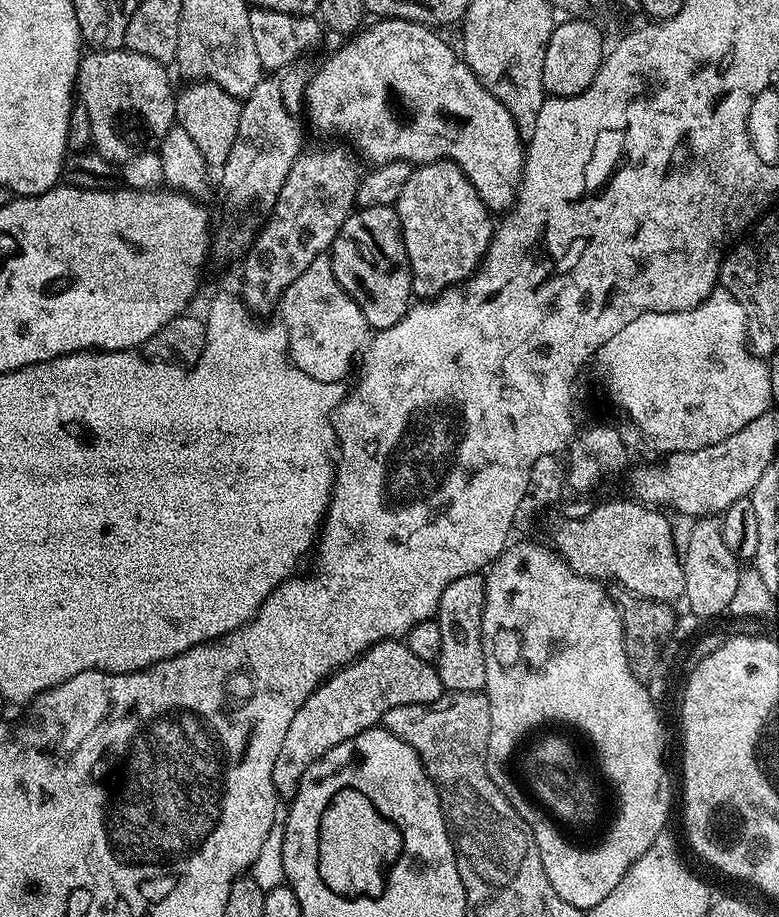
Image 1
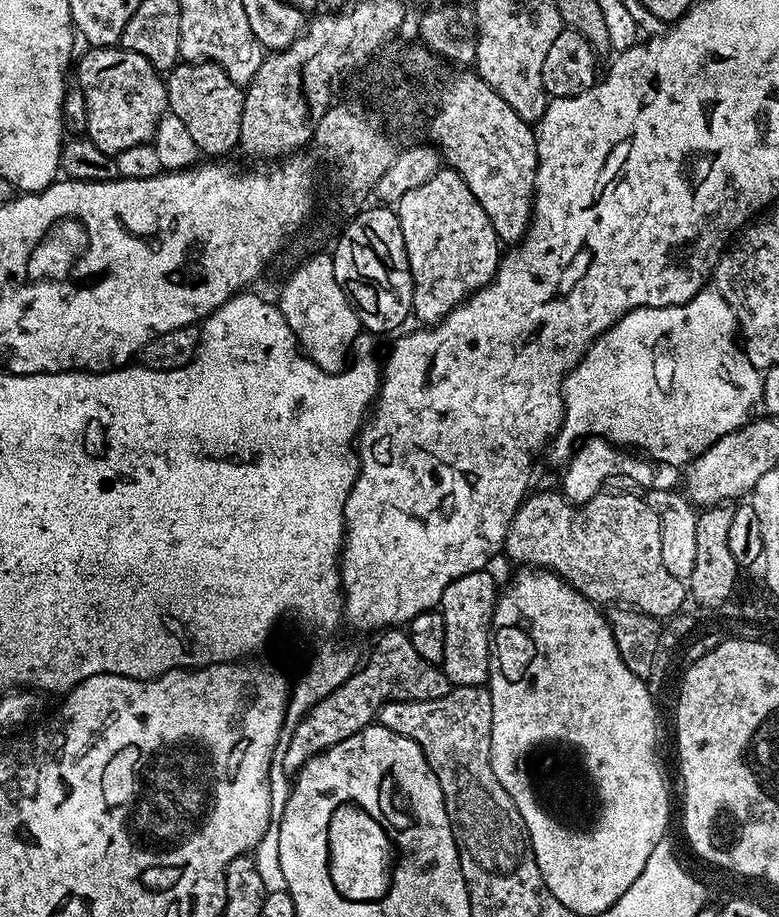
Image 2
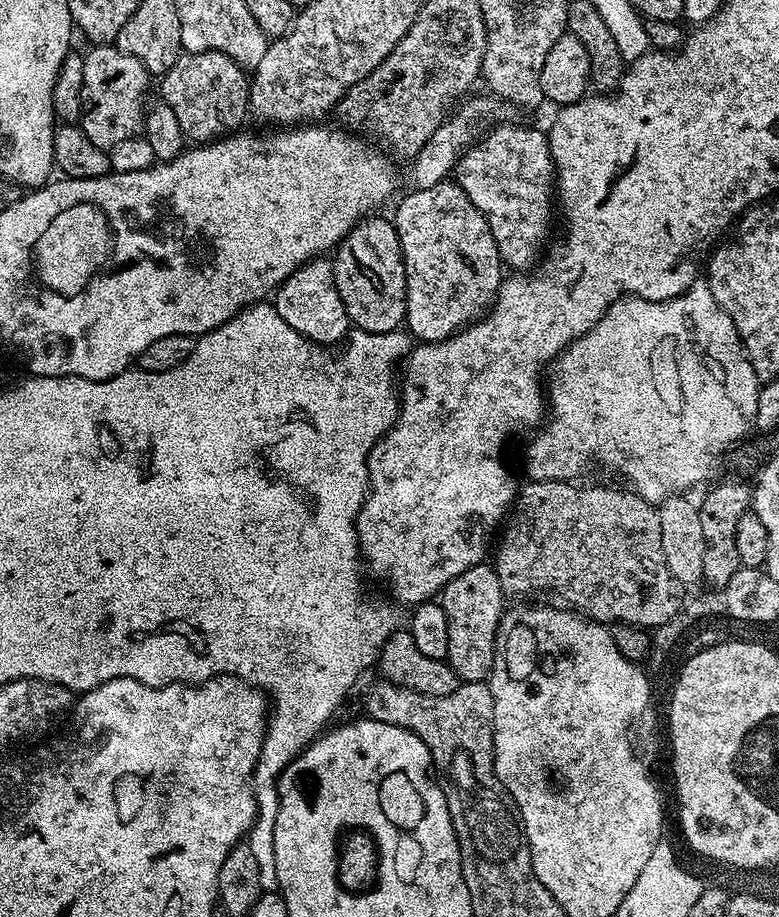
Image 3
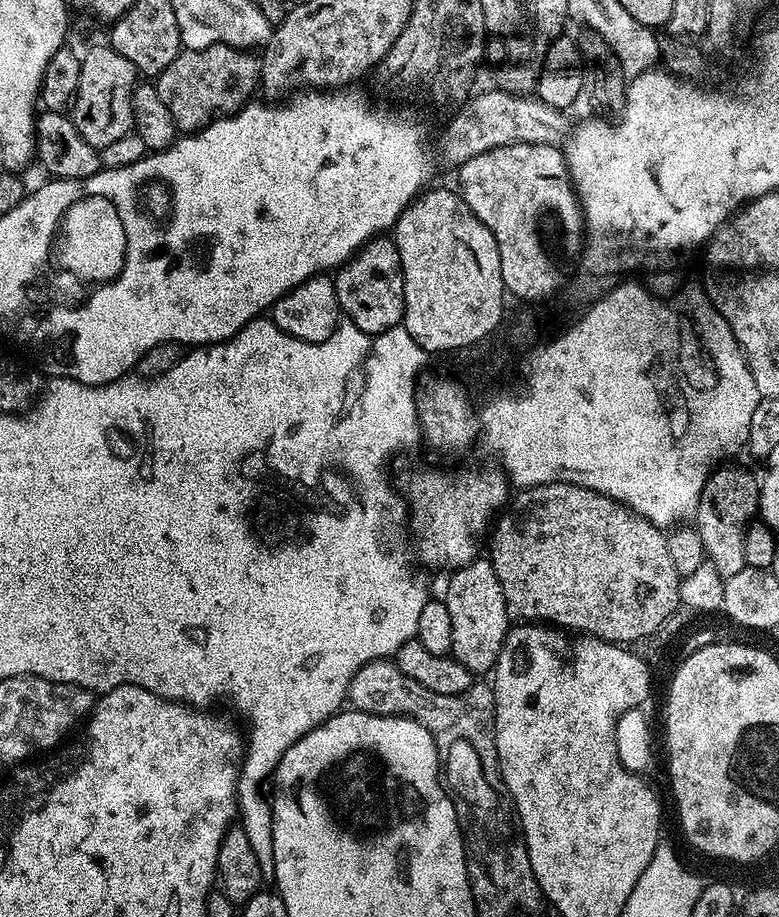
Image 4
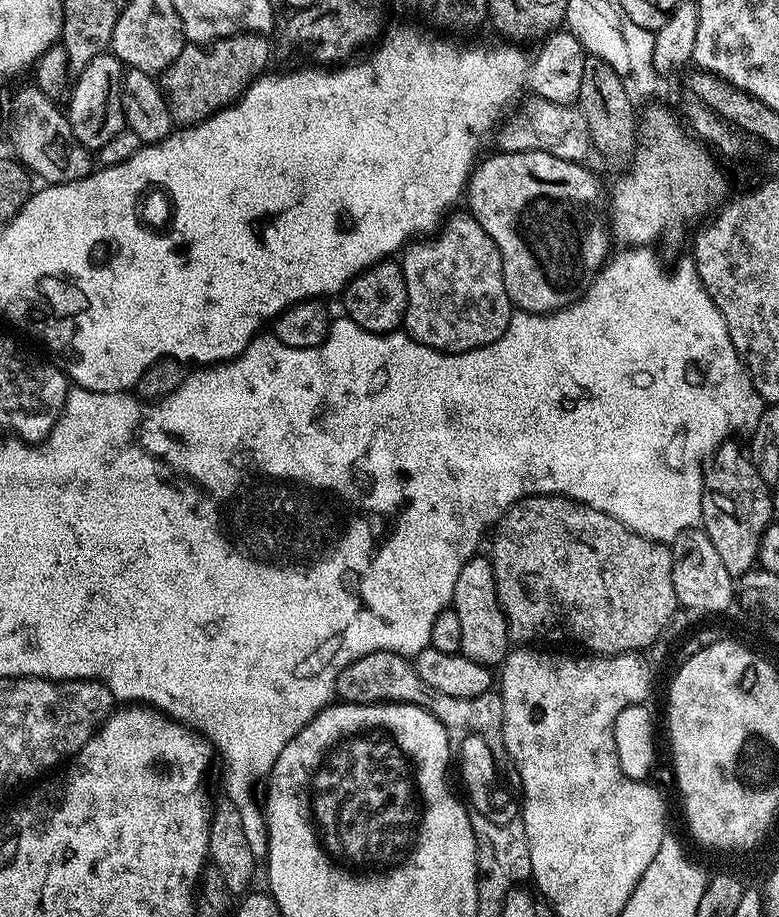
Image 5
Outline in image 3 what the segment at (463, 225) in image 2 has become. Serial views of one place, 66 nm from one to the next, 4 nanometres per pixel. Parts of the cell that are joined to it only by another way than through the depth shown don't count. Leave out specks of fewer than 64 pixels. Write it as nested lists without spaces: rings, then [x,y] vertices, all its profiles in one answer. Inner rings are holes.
[[[443,180],[430,190],[412,190],[409,196],[396,208],[394,223],[401,242],[401,254],[405,264],[405,316],[403,323],[407,331],[417,341],[437,344],[439,340],[450,338],[462,328],[480,319],[496,299],[502,279],[502,261],[494,234],[486,226],[486,218],[470,202],[466,190],[458,182]]]

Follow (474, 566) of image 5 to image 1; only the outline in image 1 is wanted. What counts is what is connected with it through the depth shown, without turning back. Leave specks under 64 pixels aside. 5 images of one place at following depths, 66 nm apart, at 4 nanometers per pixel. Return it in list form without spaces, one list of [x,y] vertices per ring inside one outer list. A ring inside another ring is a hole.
[[[466,574],[466,578],[454,578],[446,590],[442,590],[440,605],[435,619],[442,626],[442,654],[435,662],[436,673],[442,678],[449,693],[484,692],[486,686],[486,658],[482,646],[482,616],[484,614],[484,576]]]

